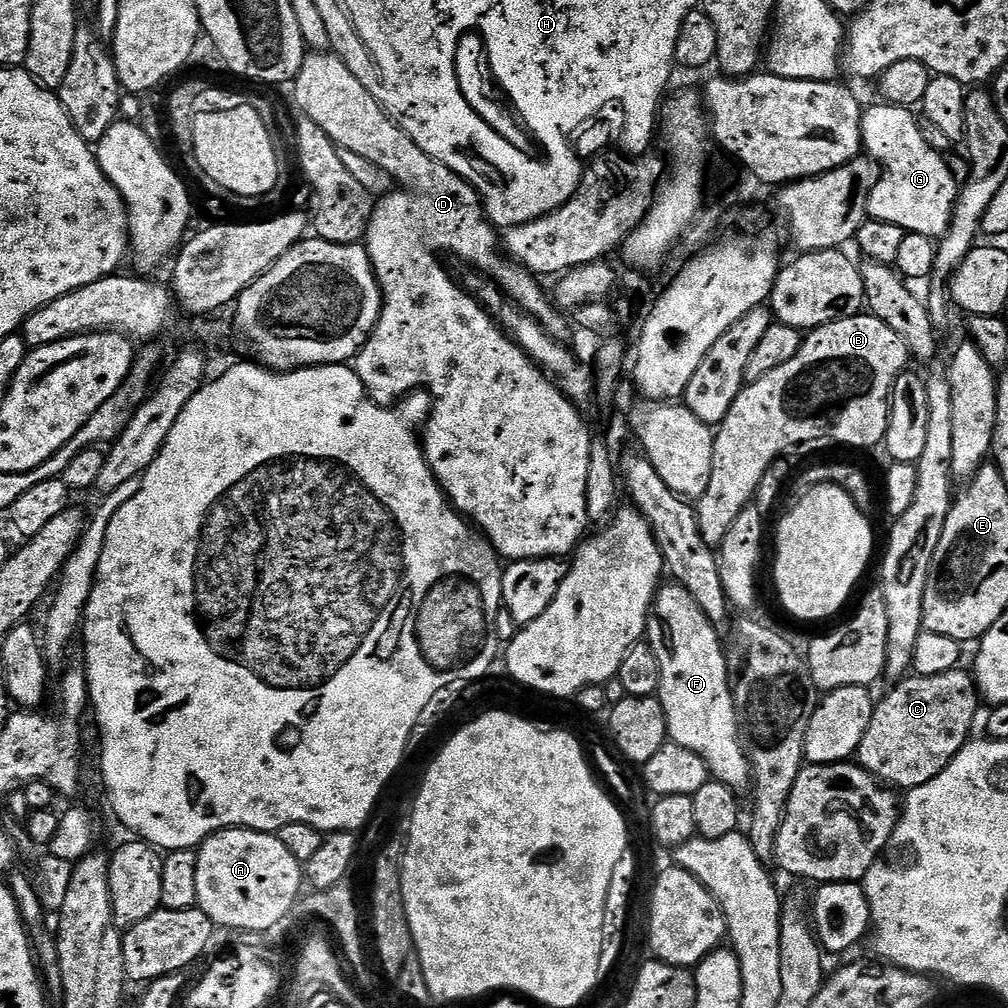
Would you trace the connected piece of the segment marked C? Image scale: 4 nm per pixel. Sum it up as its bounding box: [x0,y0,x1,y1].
[858,666,978,790]

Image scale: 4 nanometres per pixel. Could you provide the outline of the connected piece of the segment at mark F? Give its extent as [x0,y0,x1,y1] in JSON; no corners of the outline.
[646,582,753,790]

